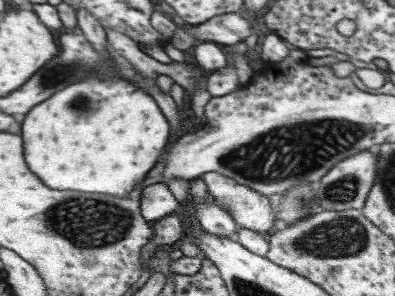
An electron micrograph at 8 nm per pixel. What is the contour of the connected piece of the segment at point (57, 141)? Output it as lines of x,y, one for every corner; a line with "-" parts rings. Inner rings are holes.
115,74
110,79
100,81
100,79
86,79
78,81
78,83
66,86
64,91
56,93
54,97
50,97
50,101
38,105
38,109
34,109
34,113
30,113
24,121
24,137
26,137
26,161
30,165
30,169
34,169
34,173
38,173
38,177
42,177
42,181
46,181
46,185
50,185
52,189
76,189
76,192
82,193
98,193
102,195
110,195
114,197
129,197
134,189
140,188
148,173
157,165
156,161
160,161
165,148
170,142
172,125
166,114
158,107
158,103
150,97
148,93
144,93
140,87
136,87
134,82
128,80
124,76

